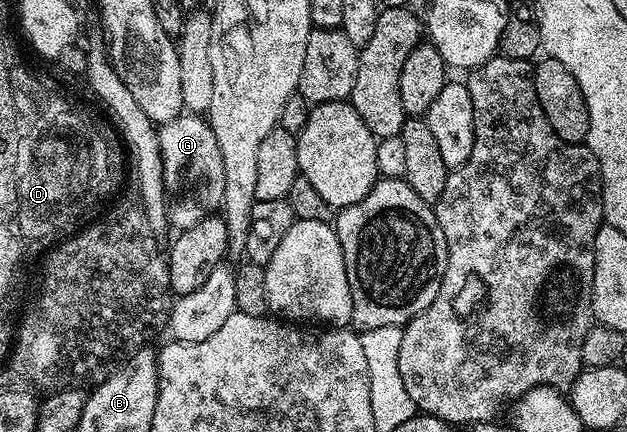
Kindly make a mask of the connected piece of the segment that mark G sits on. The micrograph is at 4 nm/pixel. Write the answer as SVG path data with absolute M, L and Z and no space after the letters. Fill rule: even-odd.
M184 112L178 118L168 118L158 127L159 143L161 144L161 160L163 161L163 183L165 188L170 192L167 204L167 221L176 231L185 228L193 228L193 224L197 224L201 220L212 217L222 207L223 197L225 196L225 160L221 160L221 148L217 148L217 136L213 136L213 128L206 117L200 116L195 112ZM175 170L183 170L183 175L175 182Z

